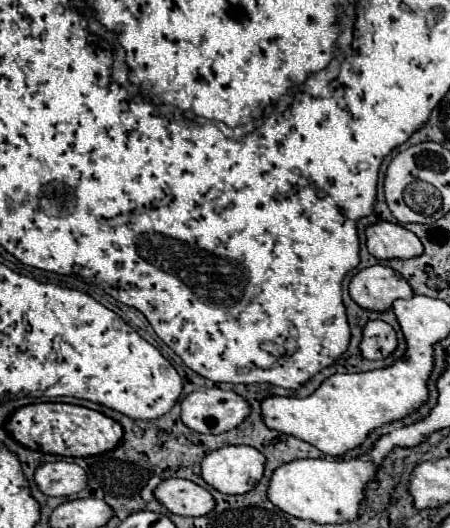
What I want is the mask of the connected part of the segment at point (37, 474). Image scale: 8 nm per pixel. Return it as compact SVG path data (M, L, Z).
M54 461L44 463L34 471L34 483L44 495L68 497L84 489L86 473L76 463Z

